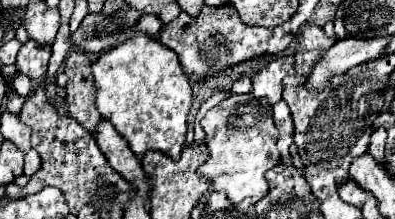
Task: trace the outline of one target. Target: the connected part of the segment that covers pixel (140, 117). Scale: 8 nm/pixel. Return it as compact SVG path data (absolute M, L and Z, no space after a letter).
M138 32L136 36L124 40L122 44L106 50L94 64L94 86L96 86L96 108L104 120L108 120L114 130L124 136L136 156L144 156L148 150L166 152L172 160L180 158L186 140L186 118L192 104L192 88L188 76L182 72L182 64L170 48L158 44L156 38Z

